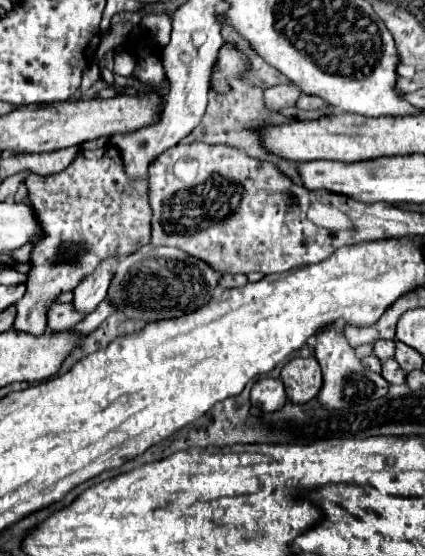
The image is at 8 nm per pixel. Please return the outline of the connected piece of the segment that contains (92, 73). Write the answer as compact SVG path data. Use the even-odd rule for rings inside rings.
M97 64L89 65L82 74L81 90L86 91L91 87L92 82L100 79L100 67Z

